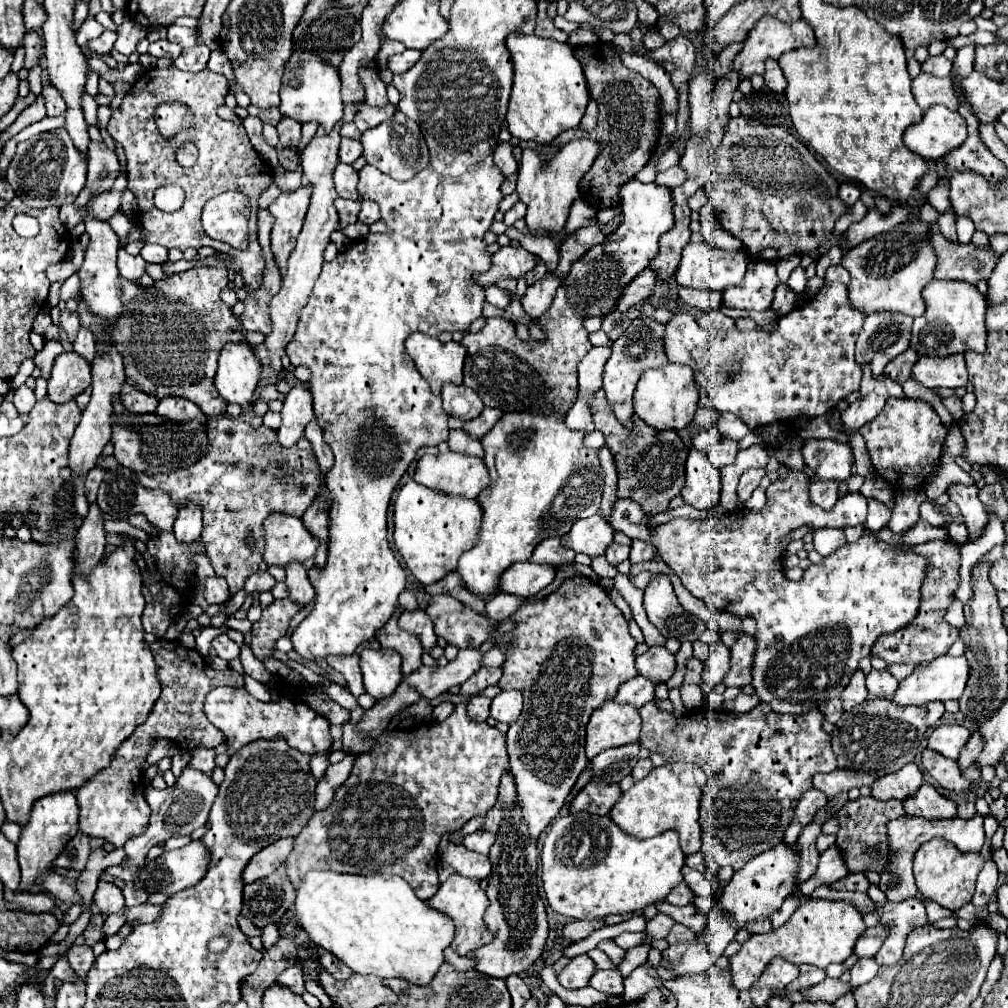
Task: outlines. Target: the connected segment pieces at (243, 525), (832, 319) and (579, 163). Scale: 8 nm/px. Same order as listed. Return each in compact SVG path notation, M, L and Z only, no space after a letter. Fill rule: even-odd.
M225 416L211 418L207 428L211 446L195 466L155 476L137 474L137 480L143 488L167 492L177 506L197 504L203 508L201 540L215 574L227 580L233 596L243 588L245 578L259 570L263 560L263 520L273 512L303 516L317 496L323 496L327 508L331 508L333 496L321 480L321 470L307 438L285 448L279 446L271 428L253 428L249 422ZM249 534L255 542L253 548L247 544Z
M831 282L811 302L807 302L803 308L797 308L791 314L781 316L777 328L771 330L771 332L765 332L765 330L759 330L759 328L755 328L755 330L733 328L733 330L727 330L725 334L711 334L703 326L699 326L699 322L695 322L693 316L689 316L689 314L675 314L673 320L667 322L665 352L667 352L669 362L685 362L685 364L689 364L695 370L695 380L697 380L697 388L699 388L699 406L709 406L709 408L715 408L717 412L733 412L735 416L739 416L749 426L749 430L755 430L757 426L771 426L771 424L779 424L779 422L793 422L799 416L821 416L821 414L827 414L841 400L845 400L851 392L859 390L861 368L857 366L853 352L855 352L855 340L857 340L857 334L859 334L859 330L863 326L863 320L865 320L865 314L859 312L849 302L849 290L847 290L847 286L841 284L841 282Z
M579 138L567 142L553 158L541 160L541 156L533 148L523 148L523 158L519 164L519 180L517 180L517 194L521 202L527 204L527 228L529 232L559 232L569 216L571 204L579 198L579 182L583 174L593 166L595 158L599 156L601 144L593 138Z

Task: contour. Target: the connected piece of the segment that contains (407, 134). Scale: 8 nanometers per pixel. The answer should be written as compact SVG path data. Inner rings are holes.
M395 112L395 116L389 118L387 122L367 130L361 136L361 144L363 144L363 156L367 158L367 164L393 176L395 180L413 178L417 174L417 170L423 170L423 166L427 166L427 162L429 162L427 144L425 144L425 138L419 130L419 126L413 120L409 120L407 116L403 116L401 112Z

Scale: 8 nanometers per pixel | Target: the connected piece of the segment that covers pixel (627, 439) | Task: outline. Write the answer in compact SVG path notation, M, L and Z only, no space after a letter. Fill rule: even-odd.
M597 390L595 400L591 404L595 430L603 432L605 446L611 450L617 472L619 472L619 498L635 500L647 514L659 514L667 508L669 500L681 492L685 486L685 462L689 448L681 442L675 430L653 430L653 426L645 424L641 418L633 418L633 426L623 426L611 410L611 404L605 398L605 390Z

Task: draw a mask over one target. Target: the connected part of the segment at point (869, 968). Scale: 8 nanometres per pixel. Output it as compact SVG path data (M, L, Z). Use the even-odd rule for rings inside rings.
M863 958L863 960L859 960L859 962L851 968L851 980L849 980L849 984L851 984L853 988L857 988L857 986L869 982L873 976L875 976L875 964L873 964L871 960Z

